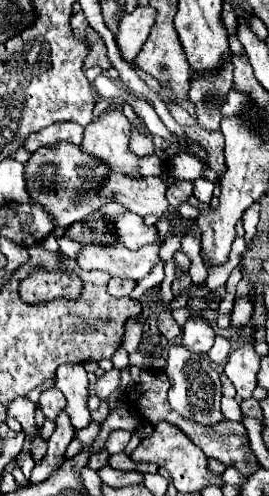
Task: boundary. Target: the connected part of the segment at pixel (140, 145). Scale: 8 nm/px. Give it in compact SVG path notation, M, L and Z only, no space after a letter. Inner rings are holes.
M132 130L132 152L136 152L138 156L150 156L154 154L154 144L152 144L152 136L144 136L136 130Z

